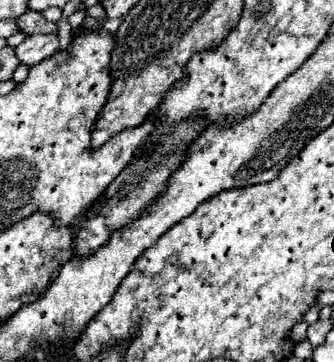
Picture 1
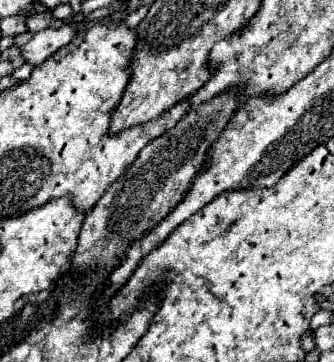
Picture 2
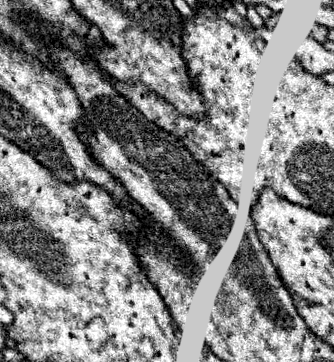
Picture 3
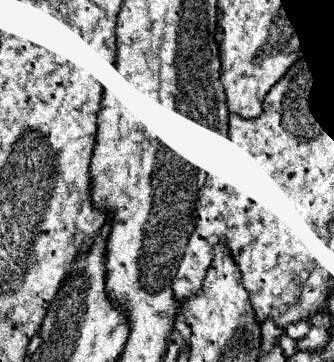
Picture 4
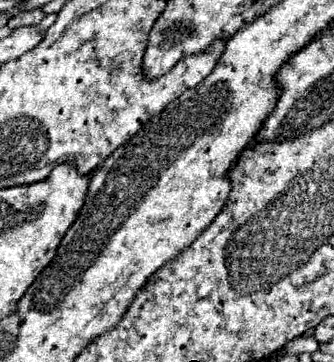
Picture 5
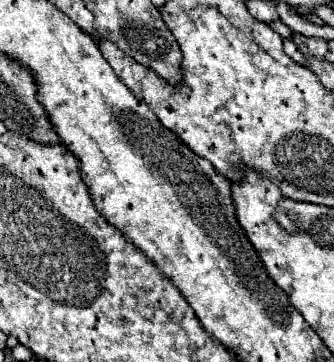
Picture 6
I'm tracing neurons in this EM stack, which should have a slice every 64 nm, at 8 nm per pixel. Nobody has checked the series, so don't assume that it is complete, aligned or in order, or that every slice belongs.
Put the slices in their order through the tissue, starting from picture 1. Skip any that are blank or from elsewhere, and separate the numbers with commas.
1, 2, 3, 4, 5, 6

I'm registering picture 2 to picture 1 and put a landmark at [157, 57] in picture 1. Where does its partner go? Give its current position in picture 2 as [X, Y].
[170, 57]

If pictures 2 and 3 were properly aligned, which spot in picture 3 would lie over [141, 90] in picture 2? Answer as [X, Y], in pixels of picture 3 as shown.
[184, 87]

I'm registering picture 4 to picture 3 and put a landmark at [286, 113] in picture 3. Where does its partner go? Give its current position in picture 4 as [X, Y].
[303, 177]

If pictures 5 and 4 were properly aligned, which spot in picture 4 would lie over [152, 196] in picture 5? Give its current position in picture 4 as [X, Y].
[150, 164]

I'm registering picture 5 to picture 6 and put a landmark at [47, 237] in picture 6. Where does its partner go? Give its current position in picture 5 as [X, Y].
[278, 226]

